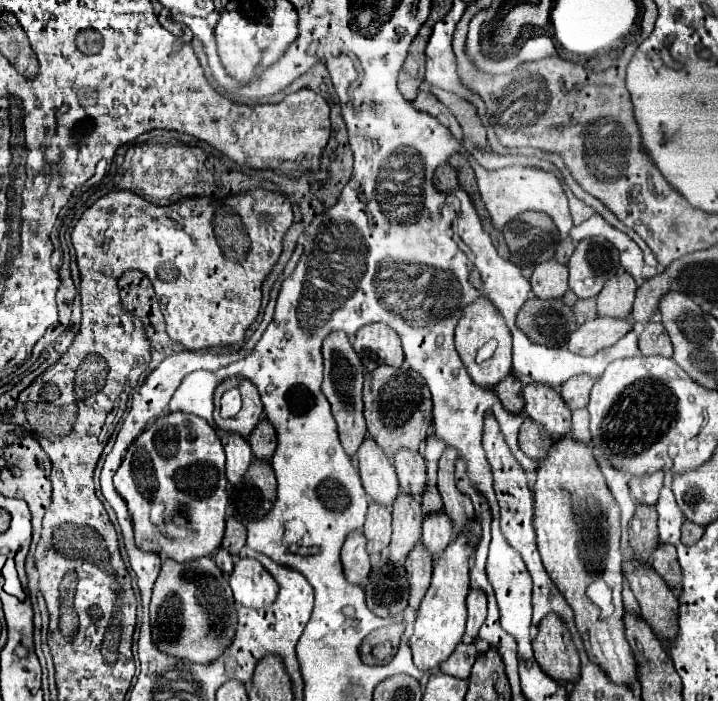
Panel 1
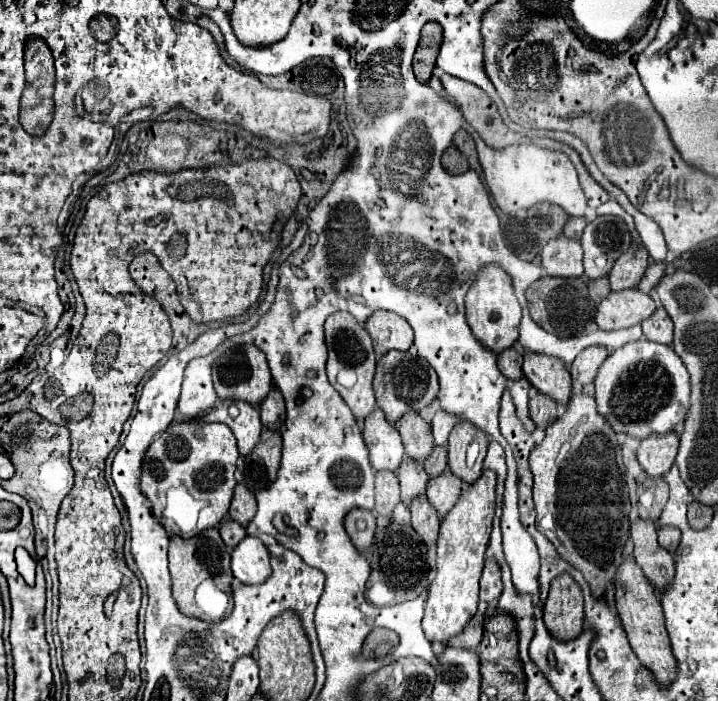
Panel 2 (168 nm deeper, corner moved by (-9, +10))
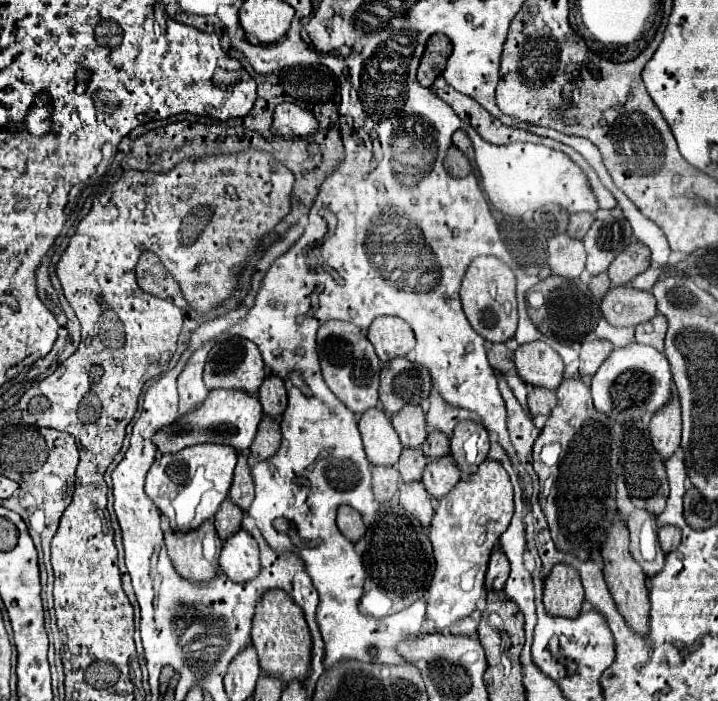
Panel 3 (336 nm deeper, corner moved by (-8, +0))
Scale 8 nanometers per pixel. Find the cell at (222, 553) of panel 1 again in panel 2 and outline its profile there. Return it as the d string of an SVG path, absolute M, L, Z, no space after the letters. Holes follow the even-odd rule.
M225 520L225 522L221 522L219 532L221 532L223 542L225 542L229 548L235 548L235 546L237 546L245 536L247 536L245 528L243 528L241 524L233 522L233 520Z

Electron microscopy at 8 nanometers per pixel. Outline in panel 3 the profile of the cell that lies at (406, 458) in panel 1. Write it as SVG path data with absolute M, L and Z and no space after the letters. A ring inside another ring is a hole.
M414 404L404 406L398 414L394 414L392 416L392 426L398 432L402 446L418 448L418 446L422 446L422 442L428 436L424 412L422 412L420 406L414 406Z

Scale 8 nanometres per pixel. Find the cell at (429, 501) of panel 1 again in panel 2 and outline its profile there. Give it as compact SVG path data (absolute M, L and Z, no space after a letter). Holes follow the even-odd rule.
M435 446L431 456L427 458L427 462L423 462L425 472L431 476L441 476L447 468L447 448L445 446Z

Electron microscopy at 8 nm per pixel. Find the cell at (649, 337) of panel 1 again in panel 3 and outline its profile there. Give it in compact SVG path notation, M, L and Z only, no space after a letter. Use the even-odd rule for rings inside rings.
M656 314L650 322L636 326L636 342L650 344L656 350L664 350L664 336L666 336L666 318L662 314Z

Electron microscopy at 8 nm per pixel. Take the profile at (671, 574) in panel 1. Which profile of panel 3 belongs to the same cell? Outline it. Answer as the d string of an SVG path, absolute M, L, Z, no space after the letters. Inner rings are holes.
M662 526L658 530L658 540L660 540L660 548L668 554L668 552L672 552L678 546L680 530L676 526Z

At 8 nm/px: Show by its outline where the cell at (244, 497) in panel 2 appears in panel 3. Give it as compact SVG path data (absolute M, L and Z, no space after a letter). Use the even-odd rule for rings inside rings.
M238 452L238 464L234 470L234 482L230 488L230 498L242 508L248 510L250 502L254 500L254 482L250 476L250 464L244 452Z

